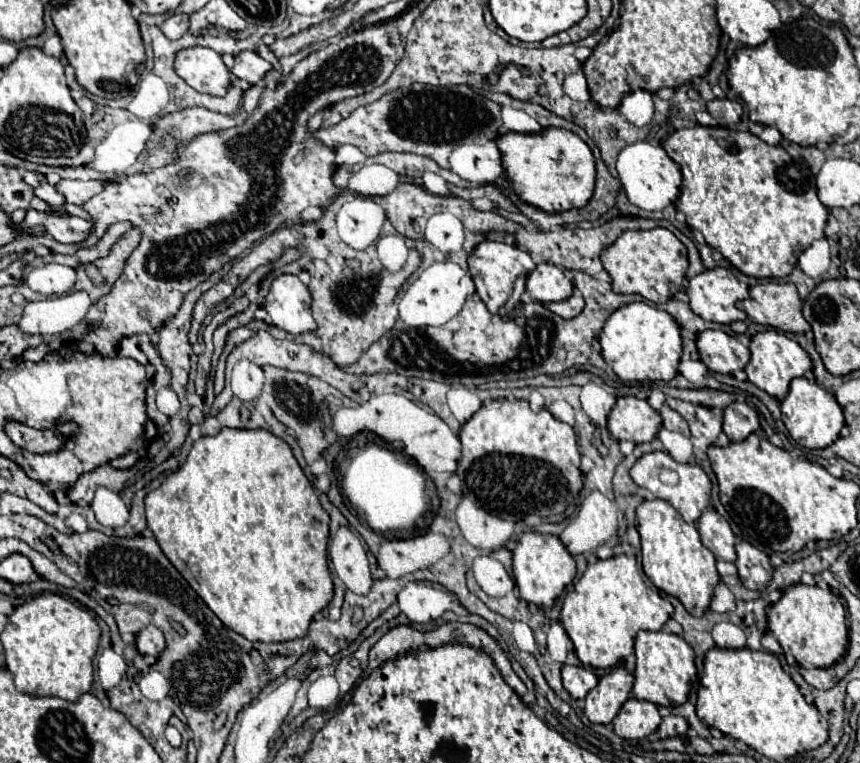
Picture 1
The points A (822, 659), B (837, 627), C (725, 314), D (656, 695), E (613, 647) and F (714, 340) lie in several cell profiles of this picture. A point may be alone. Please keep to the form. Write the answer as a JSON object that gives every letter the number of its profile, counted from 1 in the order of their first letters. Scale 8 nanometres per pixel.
{"A":1,"B":1,"C":2,"D":3,"E":4,"F":5}

